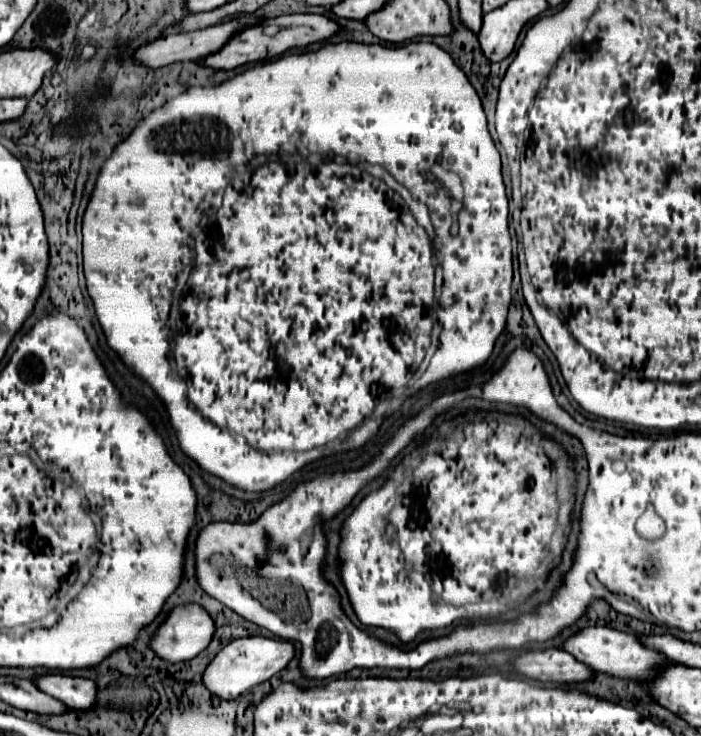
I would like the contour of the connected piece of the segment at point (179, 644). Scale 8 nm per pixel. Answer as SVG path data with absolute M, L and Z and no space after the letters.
M185 603L185 605L175 605L165 621L157 627L151 629L151 639L149 639L149 649L163 661L169 663L179 663L179 661L189 661L197 657L201 651L207 649L215 635L215 621L211 615L205 611L205 607L197 603Z

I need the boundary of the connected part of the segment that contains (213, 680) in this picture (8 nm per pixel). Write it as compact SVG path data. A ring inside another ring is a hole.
M251 635L251 637L239 637L227 643L215 659L205 667L203 671L203 685L219 699L235 699L241 693L249 691L251 687L259 685L261 681L271 679L281 669L289 665L289 661L295 657L295 645L291 641L271 639L263 635Z

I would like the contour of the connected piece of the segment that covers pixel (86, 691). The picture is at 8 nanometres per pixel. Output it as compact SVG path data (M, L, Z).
M45 673L33 679L41 691L59 699L69 709L85 709L95 703L95 683L83 677L67 677L61 673Z

